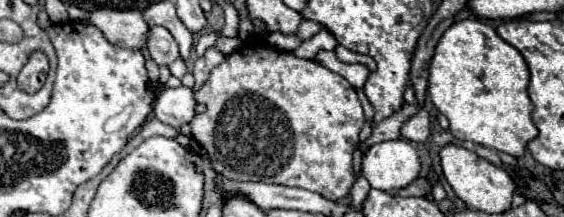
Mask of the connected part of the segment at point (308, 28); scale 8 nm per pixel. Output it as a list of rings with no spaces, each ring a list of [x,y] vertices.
[[[303,19],[298,28],[297,35],[299,35],[301,39],[309,39],[309,37],[313,37],[313,35],[316,35],[321,29],[322,26],[317,22]]]

